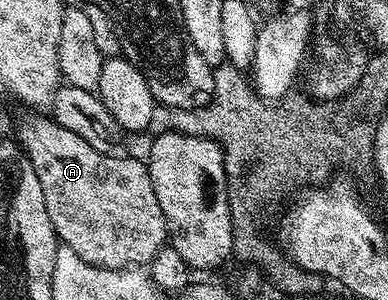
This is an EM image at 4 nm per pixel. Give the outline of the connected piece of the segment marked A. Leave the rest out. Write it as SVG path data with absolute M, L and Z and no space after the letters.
M30 113L29 119L19 125L19 143L35 167L35 175L39 175L43 203L47 203L47 215L51 215L58 242L104 269L148 266L167 245L163 207L155 196L148 164L130 155L103 155L52 116Z

